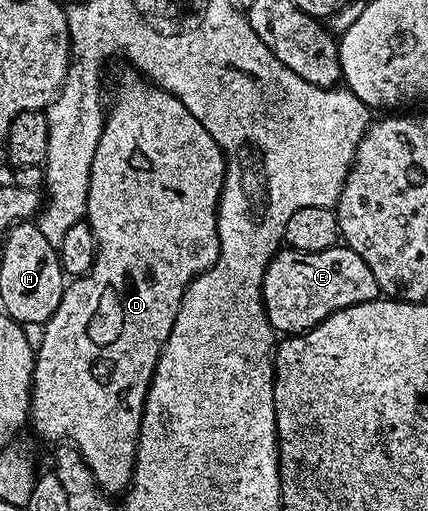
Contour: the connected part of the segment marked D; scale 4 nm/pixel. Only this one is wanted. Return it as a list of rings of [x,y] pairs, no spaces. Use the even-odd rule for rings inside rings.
[[[124,66],[120,72],[120,77],[116,80],[116,89],[112,92],[112,104],[107,105],[106,115],[104,117],[104,129],[102,130],[102,138],[98,138],[98,150],[91,160],[90,166],[90,190],[88,191],[88,225],[94,230],[94,238],[96,239],[96,257],[90,266],[90,270],[84,276],[77,276],[65,287],[62,294],[62,302],[58,302],[58,310],[54,310],[54,314],[49,318],[48,323],[43,325],[42,332],[44,337],[41,338],[40,344],[35,349],[36,365],[34,366],[34,374],[32,375],[32,407],[30,409],[30,428],[33,428],[38,435],[44,440],[56,440],[55,442],[67,442],[72,444],[80,453],[86,462],[86,466],[90,466],[90,470],[94,474],[94,478],[99,482],[102,491],[109,494],[127,493],[128,485],[132,483],[132,471],[136,468],[136,443],[140,437],[140,425],[144,423],[144,403],[148,397],[148,388],[152,384],[152,375],[156,369],[156,363],[160,357],[160,351],[166,346],[166,342],[170,338],[170,330],[174,326],[174,318],[178,318],[178,310],[180,303],[184,297],[184,291],[192,285],[193,280],[197,276],[202,275],[210,266],[216,264],[216,259],[220,253],[220,235],[216,229],[216,211],[220,205],[220,195],[224,189],[224,152],[218,146],[218,142],[214,142],[214,138],[210,138],[210,130],[206,130],[206,126],[202,126],[202,122],[198,122],[190,110],[186,110],[186,106],[182,106],[182,102],[174,94],[170,94],[165,88],[160,88],[151,80],[140,75],[135,68]]]

